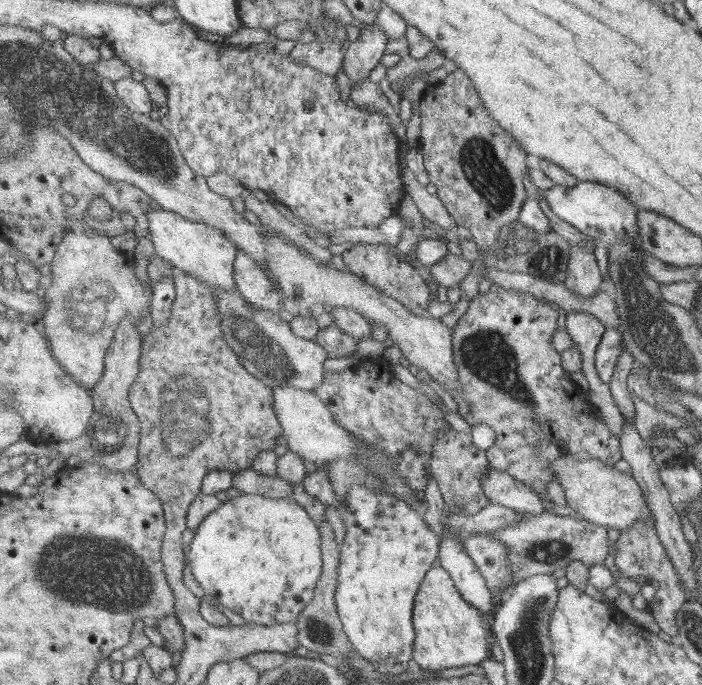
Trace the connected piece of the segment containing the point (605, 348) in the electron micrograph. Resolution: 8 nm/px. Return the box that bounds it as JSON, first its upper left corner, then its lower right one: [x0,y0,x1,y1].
[595,327,623,385]

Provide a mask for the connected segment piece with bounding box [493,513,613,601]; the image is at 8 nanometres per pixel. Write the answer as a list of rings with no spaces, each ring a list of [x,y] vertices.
[[[532,513],[518,514],[520,520],[512,526],[507,526],[493,533],[493,536],[505,544],[509,550],[509,562],[513,568],[513,579],[509,583],[510,590],[502,592],[502,600],[510,595],[519,583],[535,575],[552,574],[555,570],[567,567],[572,560],[581,560],[588,567],[598,565],[611,554],[607,527],[593,524],[583,518],[573,516],[533,515]]]

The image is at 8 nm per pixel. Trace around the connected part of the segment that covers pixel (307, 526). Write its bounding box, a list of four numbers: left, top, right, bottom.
[187,493,324,625]

